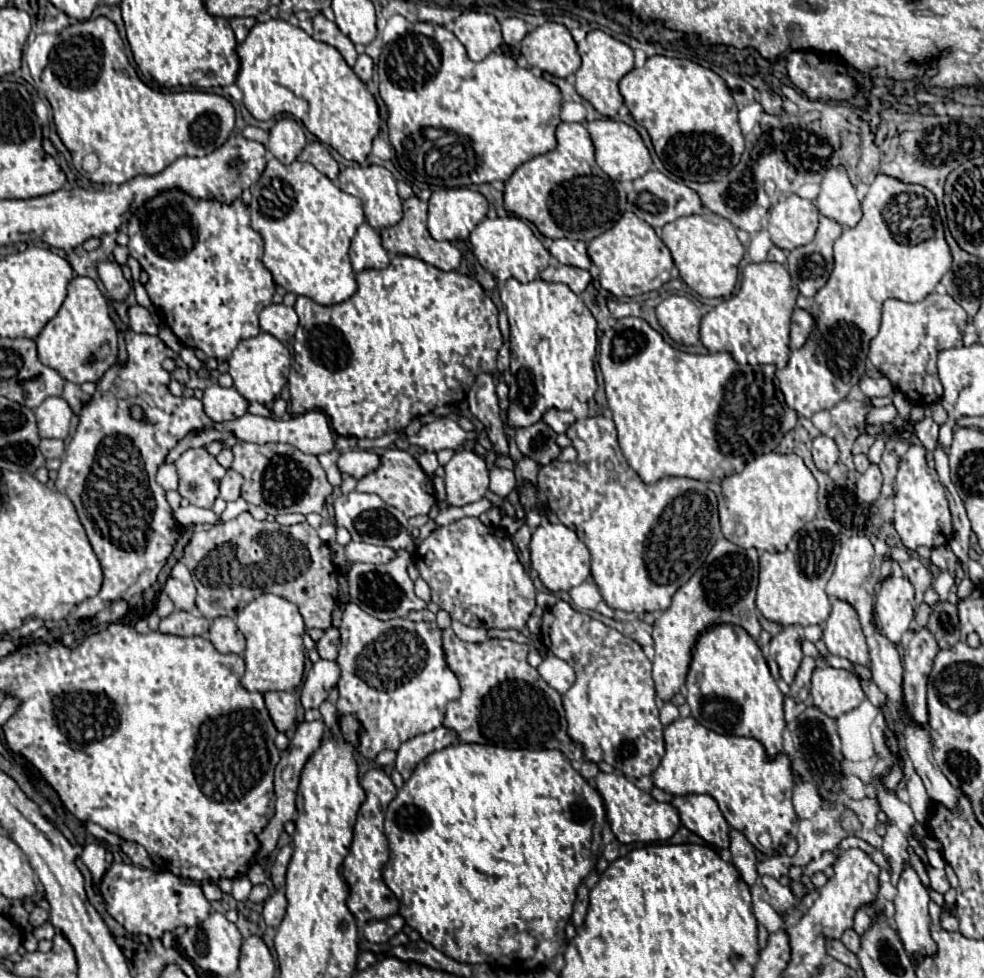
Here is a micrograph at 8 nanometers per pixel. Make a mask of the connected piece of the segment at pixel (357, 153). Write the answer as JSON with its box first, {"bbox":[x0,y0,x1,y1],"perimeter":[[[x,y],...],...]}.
{"bbox":[237,19,381,163],"perimeter":[[[269,19],[267,23],[257,23],[247,39],[237,47],[241,59],[241,69],[237,75],[237,87],[243,91],[243,105],[247,111],[259,119],[267,121],[279,113],[291,113],[325,145],[339,151],[349,161],[365,163],[371,153],[371,143],[381,129],[381,115],[375,97],[369,93],[367,85],[355,75],[355,71],[341,59],[341,53],[327,43],[315,41],[301,27],[291,25],[283,19]]]}

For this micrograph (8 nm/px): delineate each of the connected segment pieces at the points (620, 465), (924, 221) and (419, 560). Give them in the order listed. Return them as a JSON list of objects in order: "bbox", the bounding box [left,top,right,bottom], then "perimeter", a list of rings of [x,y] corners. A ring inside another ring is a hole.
[{"bbox":[537,415,721,615],"perimeter":[[[603,415],[577,419],[565,435],[579,453],[577,461],[551,461],[549,465],[543,465],[537,475],[537,487],[543,491],[549,509],[587,545],[591,553],[591,577],[611,609],[637,615],[667,609],[673,593],[689,581],[721,537],[715,493],[707,483],[687,477],[663,477],[653,485],[643,483],[619,449],[613,419]]]},{"bbox":[777,175,951,419],"perimeter":[[[877,175],[869,187],[869,193],[863,199],[863,217],[861,221],[845,229],[841,237],[835,241],[835,267],[823,289],[817,291],[811,315],[815,317],[815,329],[807,343],[793,351],[789,363],[777,371],[777,379],[781,383],[781,391],[791,409],[795,409],[801,417],[811,419],[817,411],[831,409],[835,403],[843,401],[853,385],[861,381],[865,375],[865,359],[869,351],[869,341],[879,331],[881,321],[881,305],[885,299],[901,299],[901,301],[923,301],[929,293],[933,293],[935,285],[941,277],[951,269],[951,249],[945,241],[945,231],[935,221],[941,221],[937,215],[937,199],[935,195],[911,183],[901,183],[889,175]]]},{"bbox":[413,517,535,631],"perimeter":[[[465,517],[451,525],[437,527],[413,553],[419,575],[431,589],[431,601],[445,609],[451,619],[485,629],[517,629],[521,631],[535,609],[535,585],[519,563],[511,535],[503,527],[487,527],[477,517]]]}]

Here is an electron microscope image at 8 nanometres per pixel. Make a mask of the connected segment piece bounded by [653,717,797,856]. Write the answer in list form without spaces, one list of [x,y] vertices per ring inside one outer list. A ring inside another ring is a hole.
[[[693,717],[677,719],[665,727],[665,751],[665,757],[653,773],[655,787],[671,795],[711,795],[727,823],[745,833],[755,849],[765,855],[772,856],[781,839],[791,833],[797,821],[791,803],[795,777],[785,753],[771,759],[757,739],[719,735],[699,725]]]

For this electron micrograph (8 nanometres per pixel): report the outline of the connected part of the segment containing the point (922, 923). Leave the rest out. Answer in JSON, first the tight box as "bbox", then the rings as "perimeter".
{"bbox":[895,863,937,955],"perimeter":[[[905,863],[905,869],[897,883],[895,895],[895,925],[897,933],[909,955],[933,955],[937,945],[929,935],[929,893],[923,887],[917,871],[911,863]]]}

